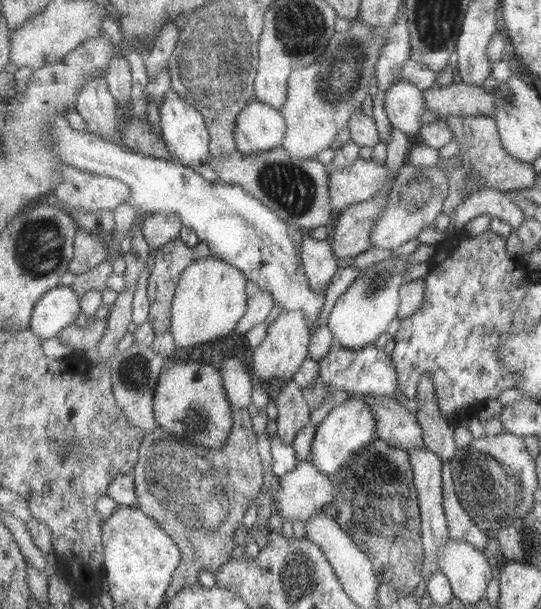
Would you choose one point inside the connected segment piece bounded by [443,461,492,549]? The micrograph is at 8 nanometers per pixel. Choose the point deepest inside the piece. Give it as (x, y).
(461, 525)

